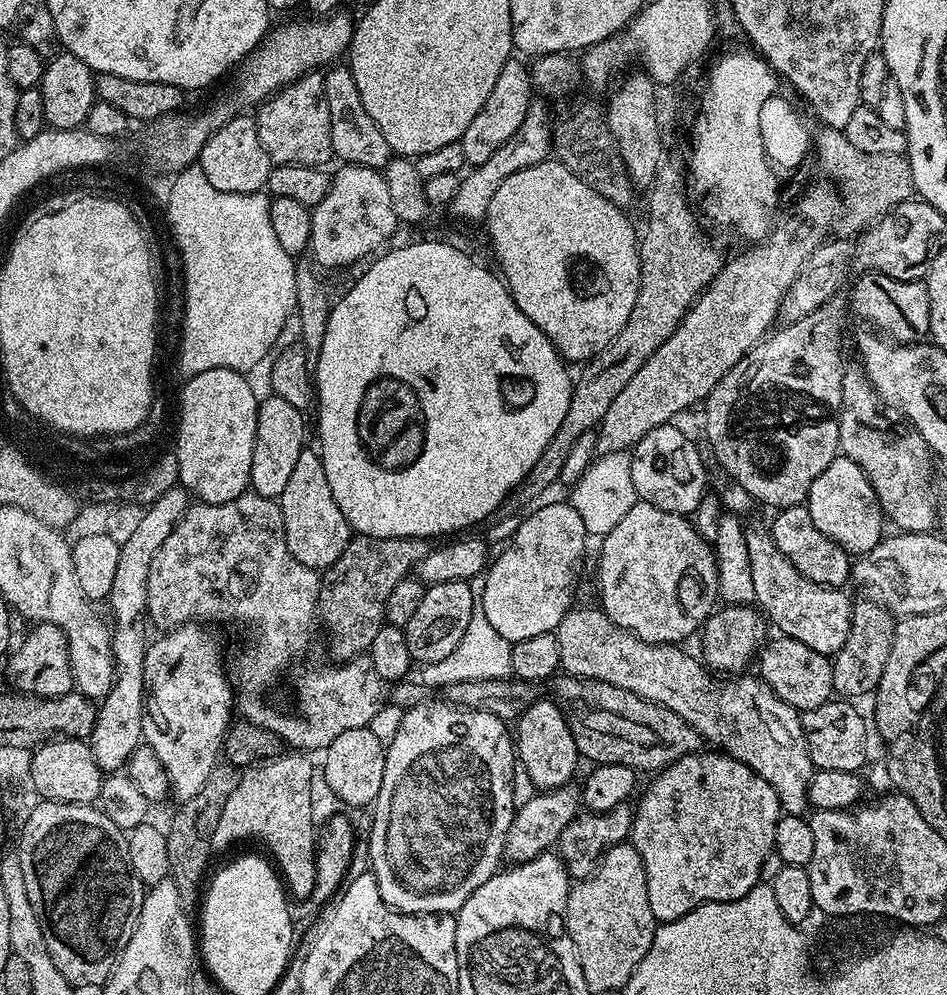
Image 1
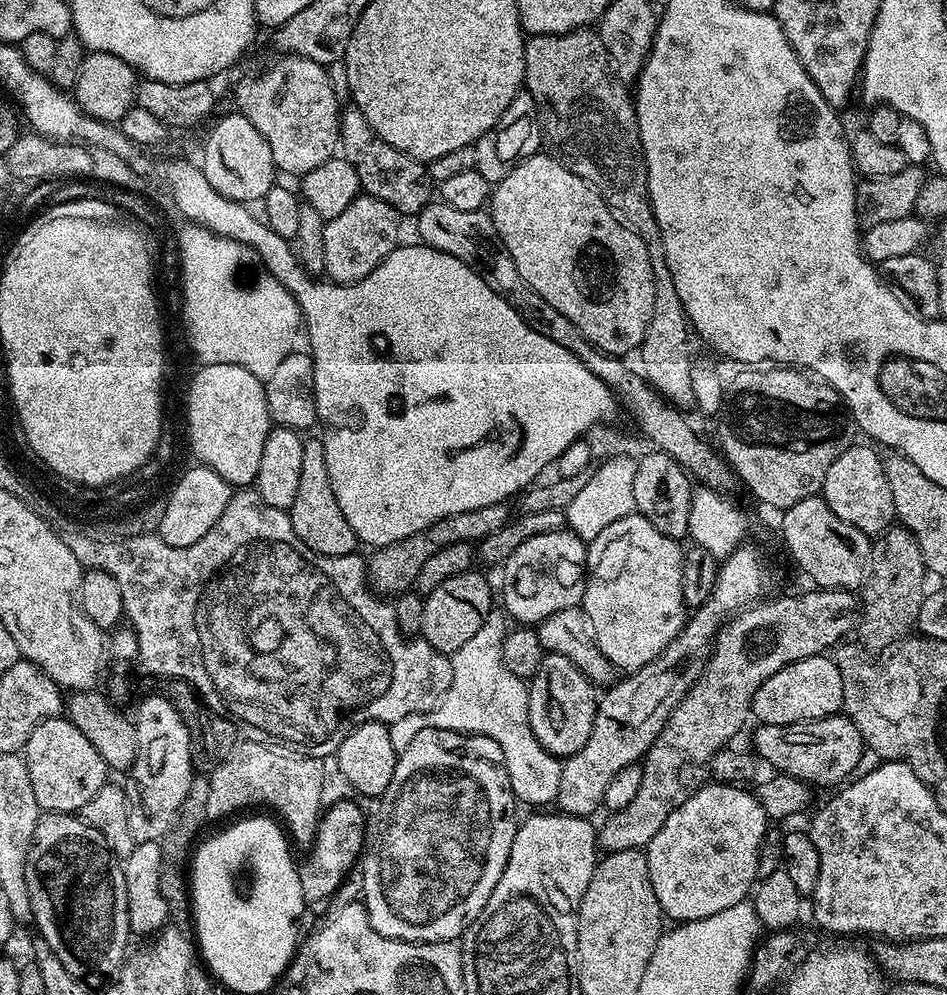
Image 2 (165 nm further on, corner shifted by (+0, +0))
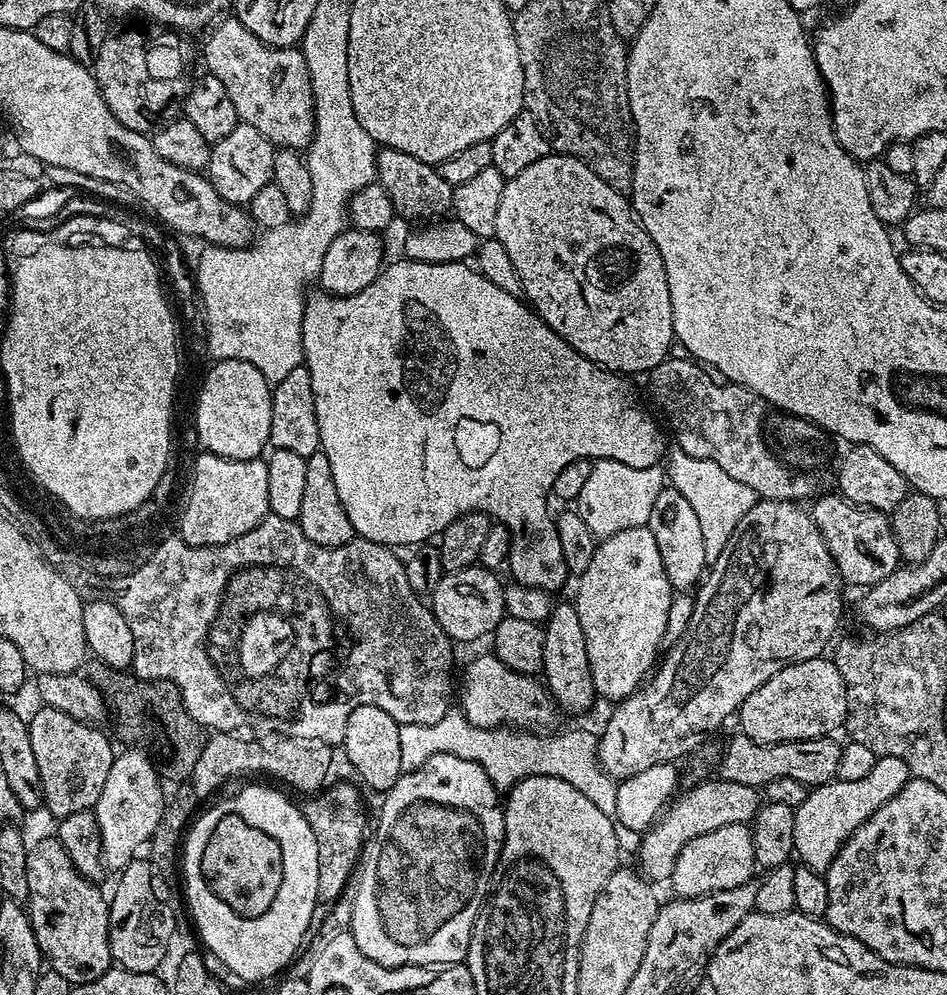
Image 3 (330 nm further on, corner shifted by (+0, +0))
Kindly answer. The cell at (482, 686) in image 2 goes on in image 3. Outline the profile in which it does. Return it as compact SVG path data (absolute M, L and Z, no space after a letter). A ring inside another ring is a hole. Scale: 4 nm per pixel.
M450 708L440 722L430 726L421 724L402 724L398 734L398 742L402 742L401 773L413 772L430 759L434 754L453 753L467 761L478 761L486 770L497 790L510 790L519 780L531 776L549 776L562 778L562 782L570 783L574 790L581 791L586 798L597 806L606 818L615 821L617 816L617 781L604 770L597 758L597 742L599 737L595 731L574 730L564 732L561 736L544 734L541 740L535 740L528 730L514 729L510 726L486 729L474 727L463 711Z

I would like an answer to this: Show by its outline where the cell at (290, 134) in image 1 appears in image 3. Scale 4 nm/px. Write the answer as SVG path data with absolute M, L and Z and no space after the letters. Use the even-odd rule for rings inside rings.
M223 20L211 25L204 40L207 71L226 86L226 94L230 94L243 123L254 126L276 148L307 149L314 134L316 111L303 51L296 46L275 48L250 34L240 20Z

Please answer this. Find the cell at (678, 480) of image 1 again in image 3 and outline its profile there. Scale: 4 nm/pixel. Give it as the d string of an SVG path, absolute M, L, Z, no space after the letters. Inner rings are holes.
M666 486L654 501L654 510L650 510L646 527L654 534L654 542L658 542L658 554L662 554L662 566L673 589L695 589L701 583L709 565L702 543L702 529L694 510L690 510L690 502L686 502L686 498L678 494L678 490Z

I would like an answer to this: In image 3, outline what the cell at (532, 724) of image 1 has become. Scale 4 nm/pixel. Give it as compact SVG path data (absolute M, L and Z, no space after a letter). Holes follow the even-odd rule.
M553 603L552 610L545 622L544 641L542 642L542 673L546 691L556 701L557 709L566 712L584 712L597 699L594 682L590 678L590 662L586 658L586 634L582 634L582 622L578 618L575 603Z

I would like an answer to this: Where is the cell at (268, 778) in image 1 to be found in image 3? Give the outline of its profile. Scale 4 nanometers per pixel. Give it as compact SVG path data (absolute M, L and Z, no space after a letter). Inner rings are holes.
M213 731L201 743L198 754L198 762L190 769L190 787L194 790L197 801L204 802L207 796L212 796L227 780L232 780L235 776L248 776L251 772L261 772L264 776L273 776L281 785L289 784L296 792L308 792L315 794L329 783L328 771L332 768L333 745L323 744L321 740L293 740L291 738L276 738L273 744L267 744L264 740L247 740L247 735L236 732Z

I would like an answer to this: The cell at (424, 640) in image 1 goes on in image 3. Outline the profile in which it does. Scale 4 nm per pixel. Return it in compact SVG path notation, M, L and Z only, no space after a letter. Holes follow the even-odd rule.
M473 566L444 572L441 580L430 595L430 607L438 626L454 642L460 640L480 640L491 637L498 622L503 620L506 613L504 608L505 585L495 571L483 566Z

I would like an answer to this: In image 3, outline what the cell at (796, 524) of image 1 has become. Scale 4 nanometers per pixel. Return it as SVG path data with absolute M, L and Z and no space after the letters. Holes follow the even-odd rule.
M833 494L833 496L817 495L811 504L810 515L812 520L818 526L822 538L830 550L830 558L834 558L836 568L840 571L840 579L845 585L857 584L860 590L864 590L873 584L882 582L882 578L886 578L901 567L902 559L898 544L894 542L894 530L889 513L879 512L873 508L859 508L857 504L850 503L839 494Z

